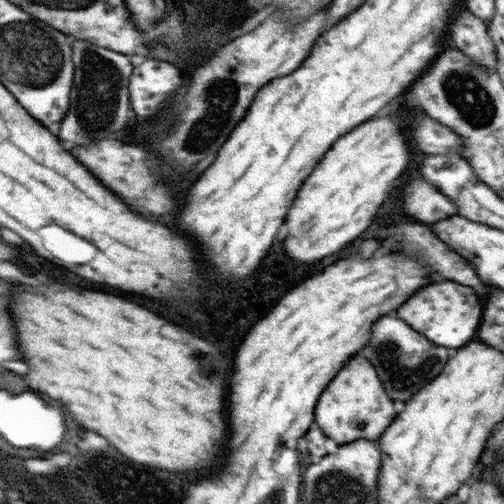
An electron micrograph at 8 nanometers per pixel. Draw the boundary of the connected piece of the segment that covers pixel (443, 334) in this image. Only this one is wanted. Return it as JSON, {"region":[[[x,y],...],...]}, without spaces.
{"region":[[[440,282],[426,286],[424,290],[418,290],[416,296],[412,296],[398,310],[398,318],[402,318],[428,340],[440,346],[460,348],[474,338],[472,334],[476,334],[482,320],[482,304],[470,286],[460,286],[456,282]]]}

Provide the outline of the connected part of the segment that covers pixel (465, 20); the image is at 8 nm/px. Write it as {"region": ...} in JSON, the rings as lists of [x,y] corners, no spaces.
{"region":[[[460,12],[452,20],[450,26],[452,46],[457,47],[473,61],[486,66],[488,70],[496,68],[496,45],[488,34],[488,27],[480,18],[472,16],[470,12]]]}

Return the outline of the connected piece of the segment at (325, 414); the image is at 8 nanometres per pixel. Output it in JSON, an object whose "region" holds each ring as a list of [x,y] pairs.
{"region":[[[362,356],[352,358],[340,374],[328,384],[326,392],[320,396],[320,402],[316,404],[314,418],[322,432],[332,438],[336,444],[354,442],[358,439],[372,439],[376,441],[378,436],[393,424],[396,418],[396,408],[388,394],[382,388],[380,378],[374,372],[374,366],[364,360]]]}

